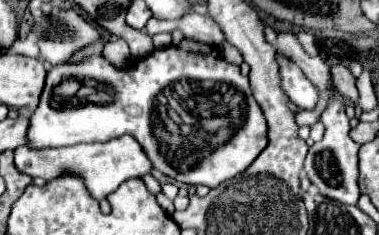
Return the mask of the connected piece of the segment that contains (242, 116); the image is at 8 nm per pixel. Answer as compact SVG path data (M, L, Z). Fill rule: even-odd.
M187 37L167 49L155 49L125 69L113 67L103 55L53 67L47 73L41 103L31 115L27 137L29 147L41 149L105 143L125 133L139 141L161 173L187 185L207 187L217 187L225 179L243 173L269 143L267 119L253 99L249 79L241 75L237 65L227 63L217 47ZM71 77L89 77L113 85L113 103L67 107L63 99L57 105L55 87Z

